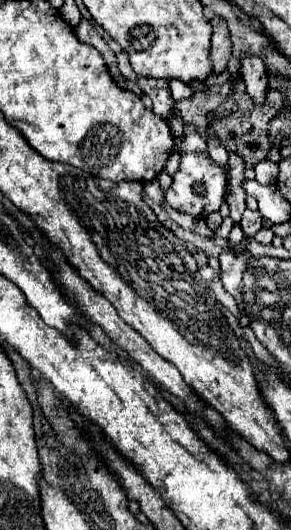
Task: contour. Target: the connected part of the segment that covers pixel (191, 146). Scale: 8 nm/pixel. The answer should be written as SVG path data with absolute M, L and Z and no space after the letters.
M191 134L191 136L183 136L183 144L181 144L181 154L183 152L207 152L207 144L199 134Z

